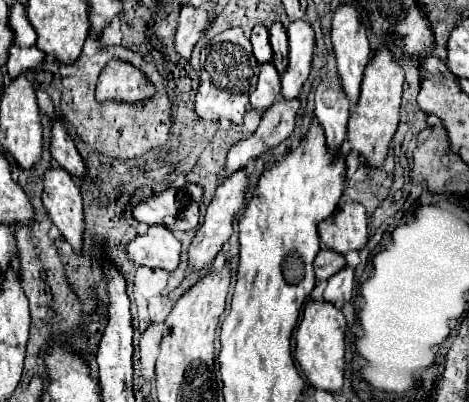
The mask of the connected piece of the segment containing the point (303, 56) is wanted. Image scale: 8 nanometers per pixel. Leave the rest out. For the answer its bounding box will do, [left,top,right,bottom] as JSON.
[281,20,315,100]

